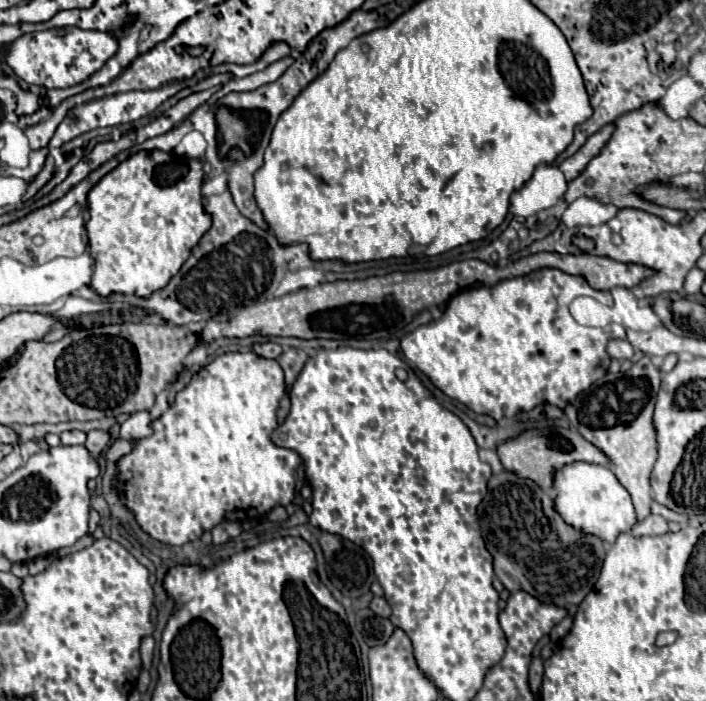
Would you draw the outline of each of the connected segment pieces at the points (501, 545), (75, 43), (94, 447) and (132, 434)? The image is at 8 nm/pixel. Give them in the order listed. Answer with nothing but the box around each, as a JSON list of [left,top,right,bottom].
[[477,470,605,606],[1,28,117,88],[85,430,109,458],[121,412,151,442]]

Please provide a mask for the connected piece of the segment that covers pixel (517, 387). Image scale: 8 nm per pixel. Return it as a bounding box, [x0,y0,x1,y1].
[401,268,625,420]

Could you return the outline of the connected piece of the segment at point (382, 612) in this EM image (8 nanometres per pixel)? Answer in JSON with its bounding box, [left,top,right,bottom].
[369,598,391,616]

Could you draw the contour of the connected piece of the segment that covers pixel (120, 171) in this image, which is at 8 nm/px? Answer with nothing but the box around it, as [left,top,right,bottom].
[87,150,211,296]

